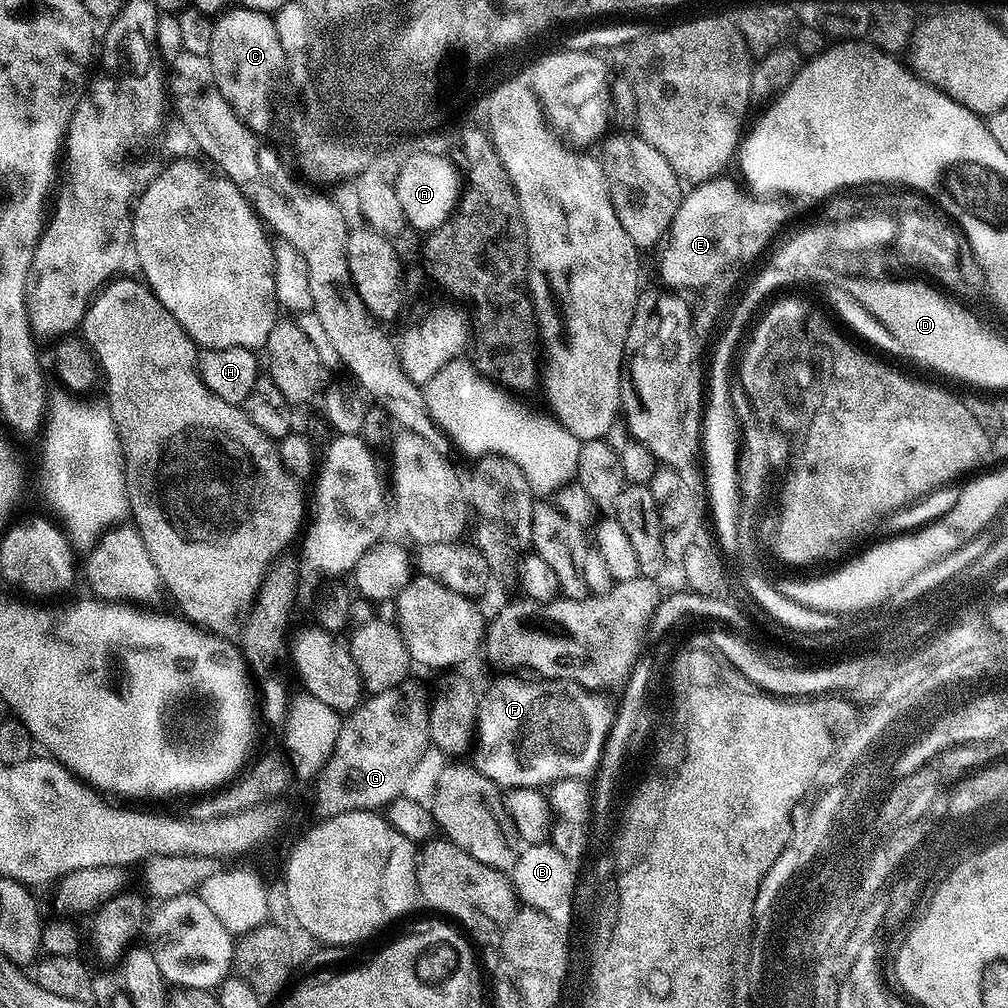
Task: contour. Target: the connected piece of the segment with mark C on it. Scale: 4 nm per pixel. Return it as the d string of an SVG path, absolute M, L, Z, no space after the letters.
M231 7L215 17L212 41L208 44L208 60L212 63L213 85L249 129L257 134L271 126L268 112L268 84L283 66L282 47L276 21L267 12L253 8Z

